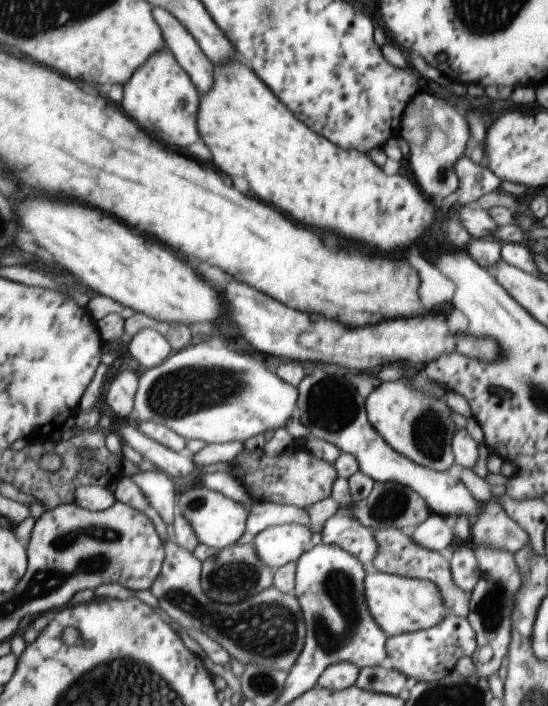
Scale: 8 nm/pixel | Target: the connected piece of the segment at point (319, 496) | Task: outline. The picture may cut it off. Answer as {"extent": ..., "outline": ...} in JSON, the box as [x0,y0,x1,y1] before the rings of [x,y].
{"extent":[232,447,336,509],"outline":[[[303,447],[288,448],[277,456],[266,456],[262,449],[243,450],[232,462],[234,473],[239,475],[250,495],[256,501],[286,504],[306,509],[333,493],[336,468],[320,460]]]}

